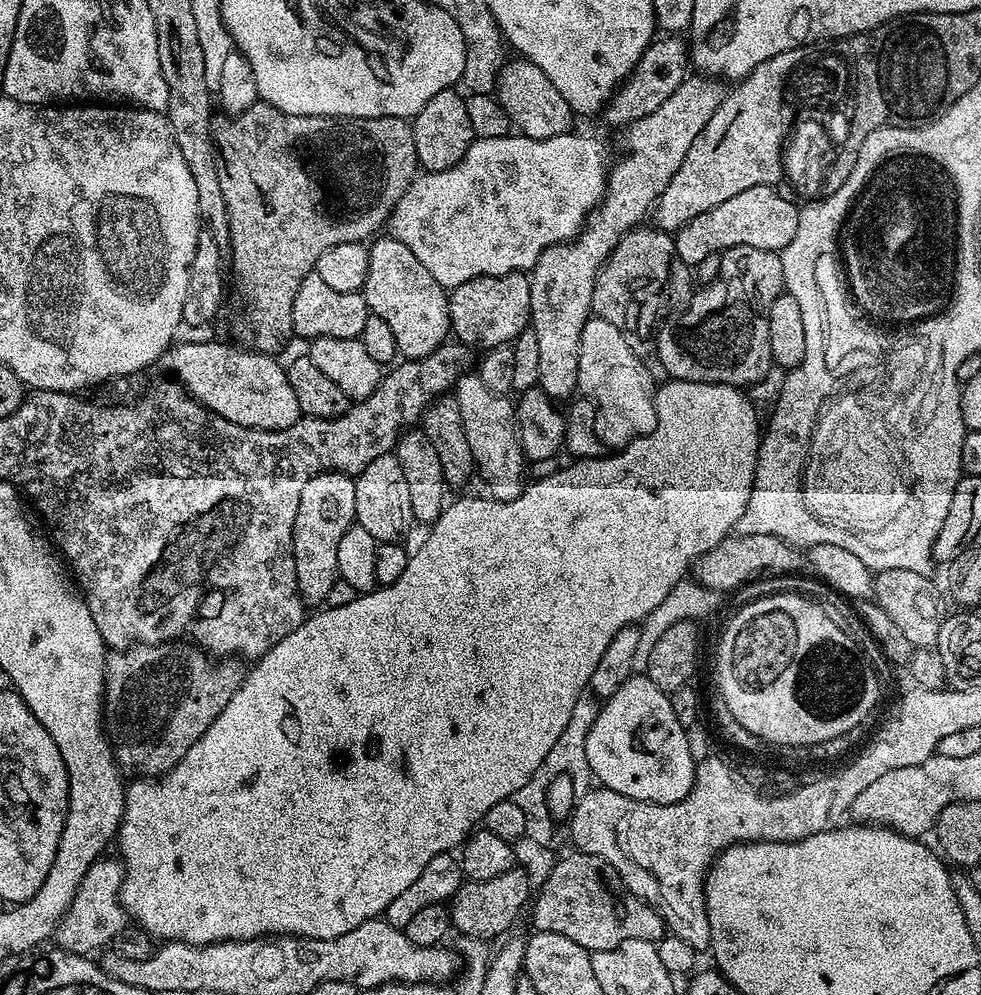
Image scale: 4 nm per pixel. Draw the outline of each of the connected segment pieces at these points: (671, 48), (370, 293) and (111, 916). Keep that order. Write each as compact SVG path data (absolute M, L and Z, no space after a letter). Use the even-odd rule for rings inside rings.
M668 34L660 39L649 45L636 64L635 70L620 85L611 103L603 109L602 116L605 116L610 123L627 126L640 116L650 114L658 106L662 106L662 102L666 102L666 98L670 98L670 94L674 94L674 90L678 90L680 83L689 75L689 41L680 34Z
M399 238L380 240L368 248L368 277L362 295L369 313L390 325L401 357L417 360L431 356L434 349L449 339L452 327L448 315L449 293Z
M101 858L90 866L84 875L76 897L62 917L58 928L59 947L65 952L75 952L78 956L88 956L91 951L105 949L116 940L126 927L126 909L122 903L122 881L126 875L121 863L116 859Z

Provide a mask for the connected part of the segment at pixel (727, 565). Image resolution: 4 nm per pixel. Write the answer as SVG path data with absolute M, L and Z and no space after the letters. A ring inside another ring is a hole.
M736 532L730 534L702 558L696 568L696 571L698 570L696 578L705 588L723 592L722 590L732 590L742 585L757 574L774 570L780 574L794 572L802 566L805 567L805 564L805 553L778 535Z

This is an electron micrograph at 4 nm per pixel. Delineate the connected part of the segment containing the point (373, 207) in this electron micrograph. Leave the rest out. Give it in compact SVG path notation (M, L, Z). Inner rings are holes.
M257 102L250 106L248 112L244 112L238 119L226 120L224 126L228 132L237 132L236 137L228 136L224 140L224 148L218 152L218 178L222 186L222 198L226 200L226 214L228 215L227 243L232 244L232 256L230 252L230 272L236 275L236 284L240 287L240 296L244 299L244 313L240 316L240 325L236 328L236 336L243 347L265 354L280 354L280 351L288 344L288 339L293 339L292 323L294 322L294 298L298 294L298 286L302 286L305 278L313 275L318 258L330 250L335 244L345 244L351 240L357 242L367 241L368 232L362 225L367 220L373 220L380 224L388 216L388 211L395 209L400 201L405 199L410 187L392 173L390 161L382 158L378 146L372 141L372 127L374 118L354 118L353 116L303 116L302 114L277 114L276 108L263 102ZM267 116L273 116L272 124L264 120Z

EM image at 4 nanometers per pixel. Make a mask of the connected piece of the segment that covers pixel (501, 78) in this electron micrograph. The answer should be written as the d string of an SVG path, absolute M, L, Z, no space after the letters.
M525 58L516 59L518 60L512 60L508 65L505 63L499 69L494 89L495 95L506 110L506 114L512 119L513 125L523 135L535 140L565 136L573 131L574 113L570 102L566 102L558 86L554 86L554 82L534 62Z

